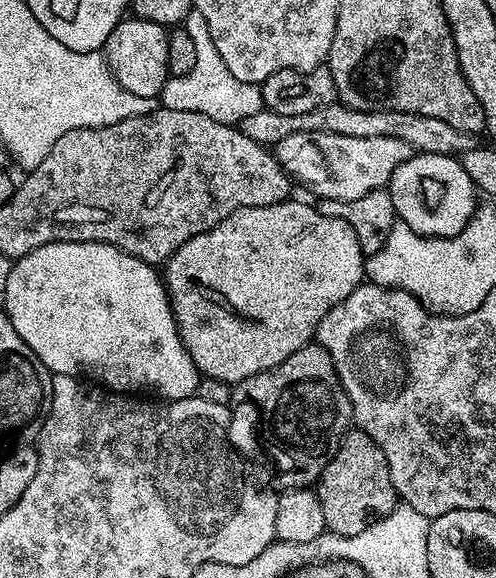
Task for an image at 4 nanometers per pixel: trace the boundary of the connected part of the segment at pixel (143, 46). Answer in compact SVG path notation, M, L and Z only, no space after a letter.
M136 17L122 18L121 23L115 25L111 37L107 37L103 54L115 81L119 81L127 93L148 99L160 96L163 85L171 78L168 69L169 34L162 24Z

